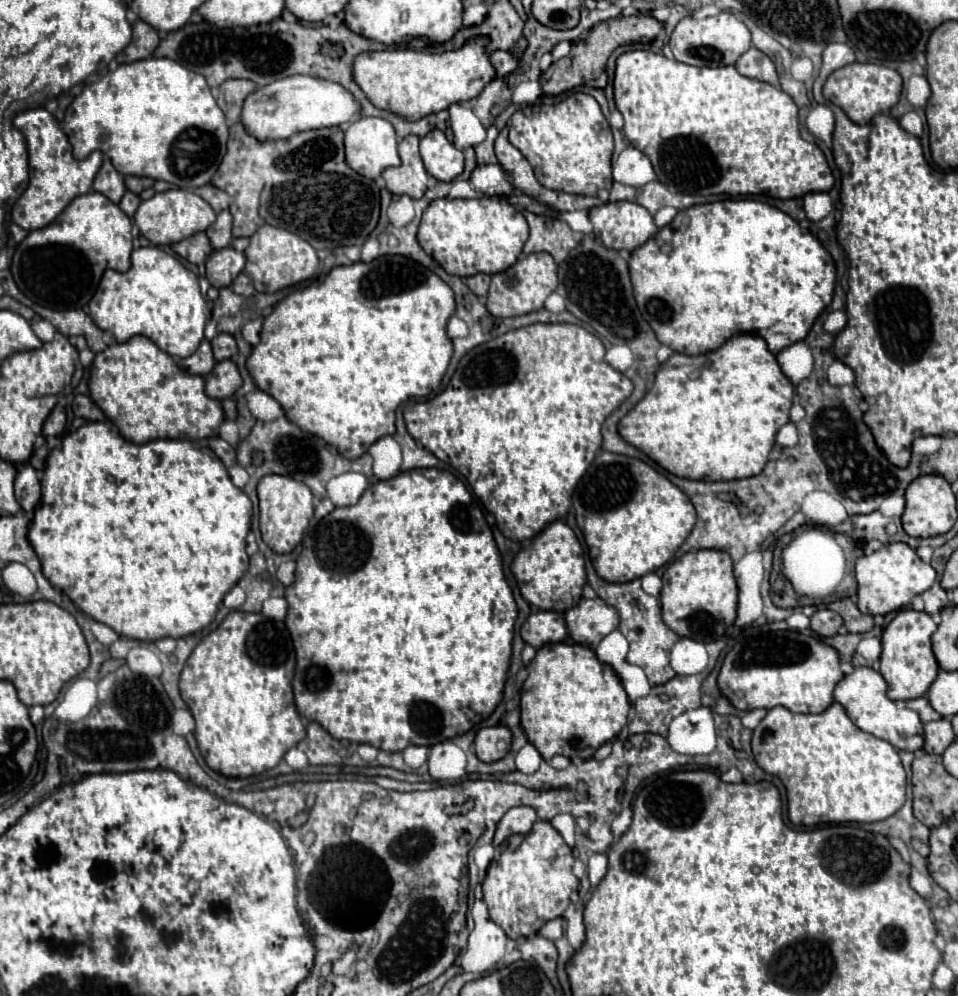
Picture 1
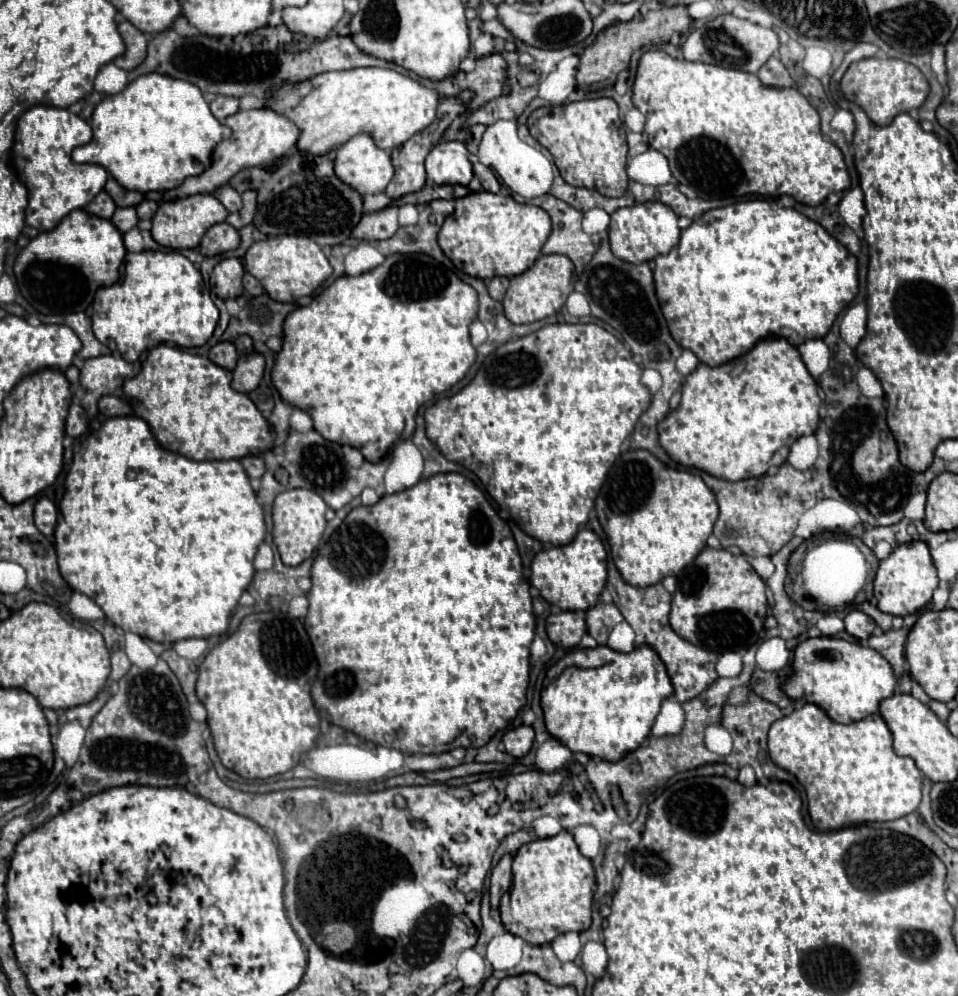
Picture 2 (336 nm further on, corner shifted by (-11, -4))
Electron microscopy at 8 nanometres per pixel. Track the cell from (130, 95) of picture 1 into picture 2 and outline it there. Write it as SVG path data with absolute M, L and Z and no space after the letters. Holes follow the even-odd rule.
M146 73L136 77L122 93L102 99L94 113L90 127L94 137L88 145L76 147L72 159L76 163L96 163L102 165L112 177L126 189L134 191L170 191L184 183L188 177L202 175L212 165L212 155L216 145L224 139L226 127L212 115L202 91L184 79L174 79L162 73Z

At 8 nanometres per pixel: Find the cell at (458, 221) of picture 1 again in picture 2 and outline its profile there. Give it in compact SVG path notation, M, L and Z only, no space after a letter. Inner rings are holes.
M476 191L456 199L454 213L444 219L438 233L438 245L456 269L486 281L500 275L514 277L524 273L538 259L548 235L550 217L542 207L518 203L510 195Z

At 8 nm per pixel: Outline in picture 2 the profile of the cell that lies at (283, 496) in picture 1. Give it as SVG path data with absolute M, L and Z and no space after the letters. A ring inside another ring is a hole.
M286 489L280 495L276 495L272 511L272 521L274 521L272 537L284 565L296 567L314 553L326 527L326 517L324 517L326 507L328 505L324 503L324 499L312 489Z

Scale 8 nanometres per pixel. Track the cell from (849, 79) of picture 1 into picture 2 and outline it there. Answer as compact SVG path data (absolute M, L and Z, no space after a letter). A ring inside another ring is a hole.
M862 59L858 63L852 63L848 71L844 73L840 81L842 95L860 105L866 115L876 125L888 125L898 113L918 109L926 95L928 95L928 83L918 67L912 63L906 63L902 59Z

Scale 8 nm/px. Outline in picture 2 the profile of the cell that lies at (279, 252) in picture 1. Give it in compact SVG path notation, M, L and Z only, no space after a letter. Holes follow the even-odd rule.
M278 235L264 241L256 241L244 255L246 271L254 275L266 293L282 303L290 303L292 299L312 295L330 275L332 267L324 257L320 245L302 235Z

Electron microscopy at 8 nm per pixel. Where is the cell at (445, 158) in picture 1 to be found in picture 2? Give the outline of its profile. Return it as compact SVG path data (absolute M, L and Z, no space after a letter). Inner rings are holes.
M442 141L426 157L426 173L436 185L468 185L474 177L468 149L460 141Z

